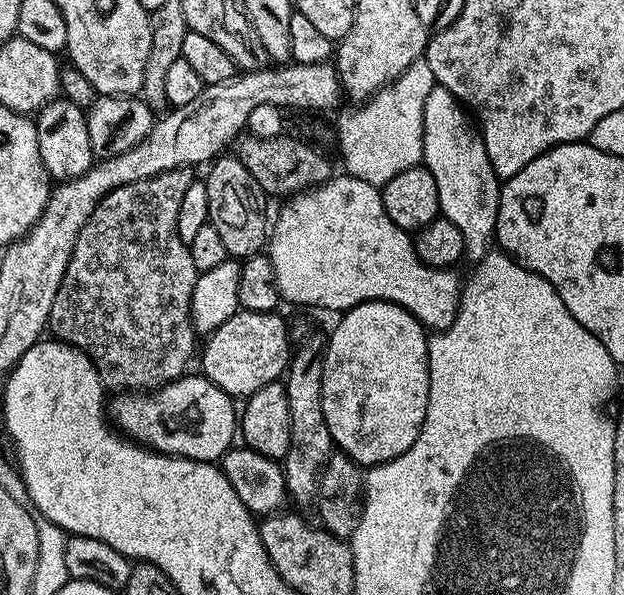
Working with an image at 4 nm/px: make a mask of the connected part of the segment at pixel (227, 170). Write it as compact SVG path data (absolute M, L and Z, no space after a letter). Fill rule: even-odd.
M226 153L213 160L208 170L210 172L204 176L204 182L208 189L209 222L216 229L216 233L220 233L227 256L238 261L248 260L259 254L268 243L268 219L266 223L268 196L233 154Z

